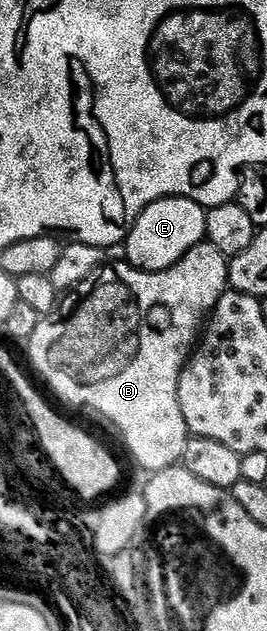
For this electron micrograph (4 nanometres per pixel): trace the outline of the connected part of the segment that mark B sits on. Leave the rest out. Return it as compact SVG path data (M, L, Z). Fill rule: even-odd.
M206 242L193 246L186 254L173 266L169 266L163 272L142 272L140 268L134 268L132 264L126 262L104 263L89 278L85 278L79 287L74 289L75 301L71 304L68 312L56 311L50 318L40 319L39 325L33 330L33 334L26 341L25 352L31 355L31 364L43 375L43 380L64 400L67 404L72 404L75 408L91 407L99 416L104 416L117 431L123 435L123 440L127 443L127 448L131 451L131 456L150 474L164 472L166 468L174 468L182 461L185 454L185 446L189 439L189 433L185 426L185 418L181 414L181 406L177 398L177 386L183 373L183 365L187 363L187 357L191 355L204 327L205 318L211 315L211 311L217 306L217 302L229 290L231 269L228 257L217 250L217 246Z

